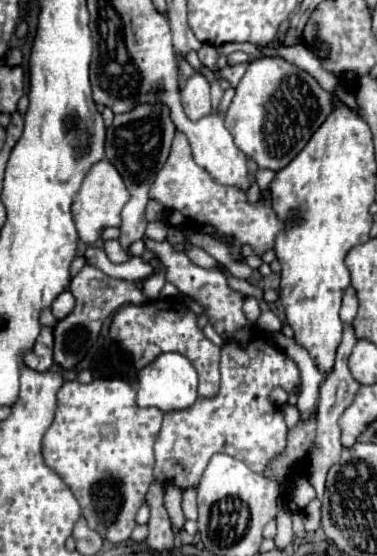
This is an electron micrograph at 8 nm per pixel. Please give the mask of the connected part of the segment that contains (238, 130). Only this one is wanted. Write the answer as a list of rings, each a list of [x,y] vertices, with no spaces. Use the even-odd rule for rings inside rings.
[[[258,58],[252,60],[246,74],[242,76],[240,84],[236,86],[236,96],[224,116],[228,132],[234,136],[236,146],[252,158],[260,170],[282,170],[288,166],[298,152],[306,146],[306,142],[312,138],[312,134],[320,128],[320,124],[326,120],[326,116],[332,112],[332,96],[312,78],[308,72],[288,64],[282,58]]]

